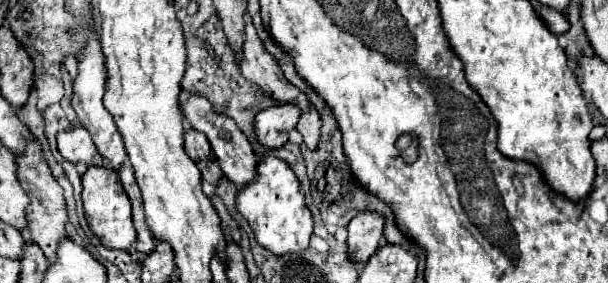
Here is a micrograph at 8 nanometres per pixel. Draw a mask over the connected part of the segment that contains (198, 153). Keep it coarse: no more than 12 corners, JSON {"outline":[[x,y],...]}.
{"outline":[[185,132],[185,150],[195,162],[209,158],[205,134]]}

